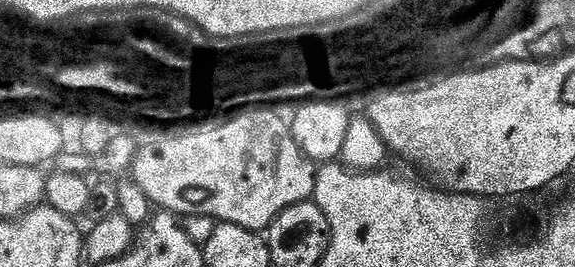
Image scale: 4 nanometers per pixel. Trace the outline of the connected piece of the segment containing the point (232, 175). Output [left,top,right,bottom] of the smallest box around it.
[131,107,318,231]

